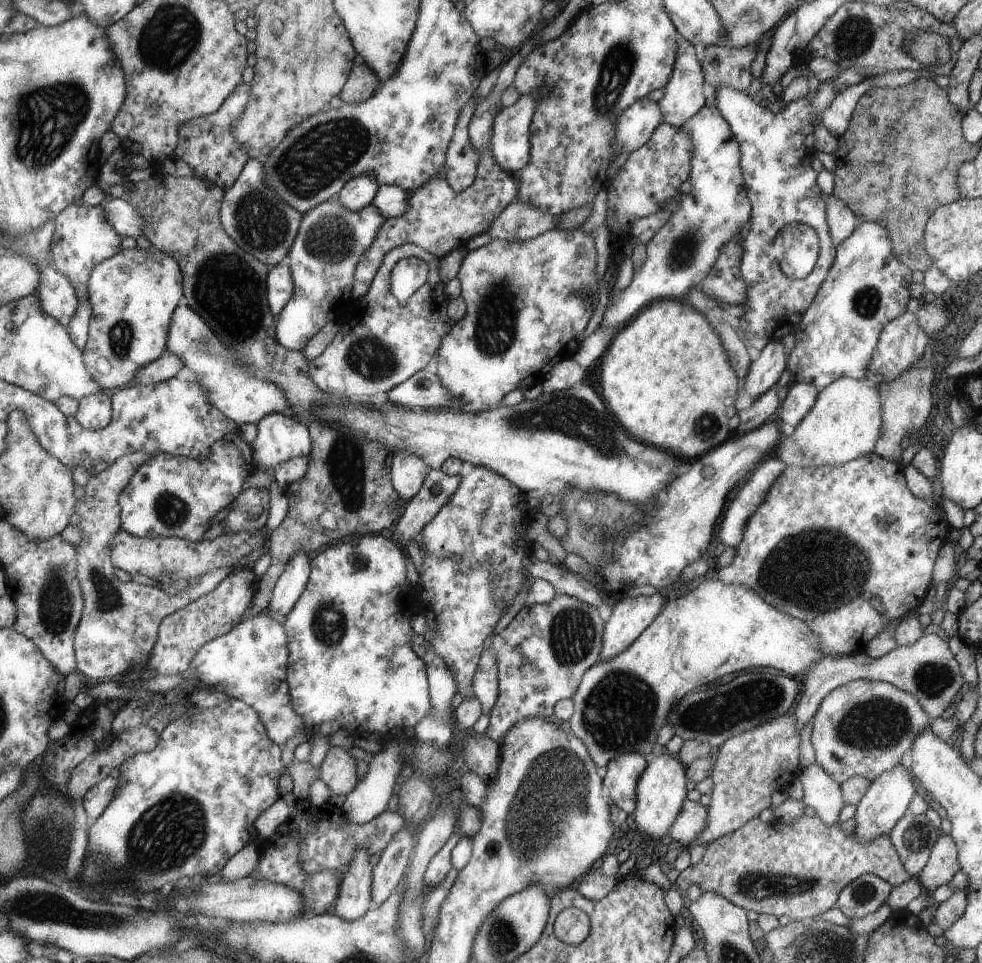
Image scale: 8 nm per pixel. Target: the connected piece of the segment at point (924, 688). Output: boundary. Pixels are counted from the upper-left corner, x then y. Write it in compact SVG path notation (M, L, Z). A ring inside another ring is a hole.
M928 634L913 645L900 645L880 658L872 658L865 651L847 655L826 655L815 663L805 674L805 690L796 706L799 727L812 720L821 702L835 688L856 679L886 681L894 683L906 692L913 694L928 714L931 722L938 716L946 716L959 698L960 688L964 688L964 678L960 673L960 664L948 648L948 642L936 634Z

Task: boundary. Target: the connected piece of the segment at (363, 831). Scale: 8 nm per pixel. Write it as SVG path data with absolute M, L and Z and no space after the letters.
M394 809L384 811L363 825L351 823L338 816L336 820L318 820L318 828L311 825L311 832L305 835L305 838L299 843L299 861L302 862L302 868L307 873L315 873L324 869L346 868L357 850L365 845L371 847L374 845L374 850L381 854L394 838L395 833L404 826L406 826L405 820Z

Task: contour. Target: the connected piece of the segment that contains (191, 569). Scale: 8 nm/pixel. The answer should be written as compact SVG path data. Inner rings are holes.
M120 529L112 542L112 561L115 569L131 574L132 582L147 587L159 587L166 594L175 595L189 588L191 581L212 569L232 569L243 556L268 544L269 531L262 529L239 533L222 533L213 540L192 542L180 537L137 537Z

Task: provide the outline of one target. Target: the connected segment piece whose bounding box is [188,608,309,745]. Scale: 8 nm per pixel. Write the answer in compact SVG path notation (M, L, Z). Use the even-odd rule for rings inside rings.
M266 611L247 617L229 633L210 641L197 652L188 668L199 674L205 688L224 692L242 700L260 715L268 735L275 743L284 745L298 732L309 732L304 719L297 713L286 680L289 668L288 634L285 625Z

